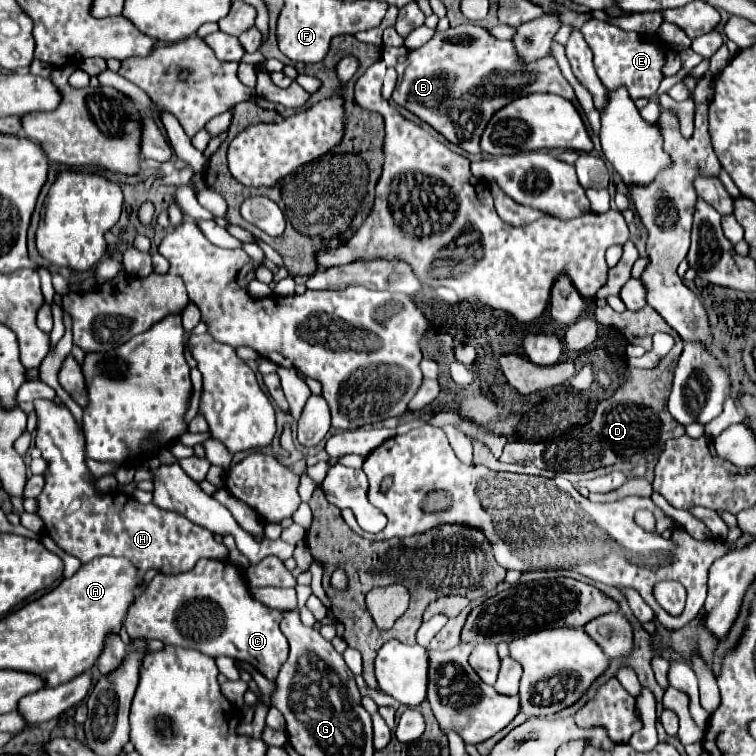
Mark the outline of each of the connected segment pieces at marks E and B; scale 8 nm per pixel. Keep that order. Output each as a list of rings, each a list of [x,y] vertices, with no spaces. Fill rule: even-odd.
[[[596,18],[588,20],[582,26],[582,34],[594,54],[594,66],[596,66],[598,78],[610,92],[618,88],[626,88],[632,100],[650,98],[652,94],[656,94],[664,78],[662,74],[662,68],[666,64],[666,42],[664,40],[652,42],[652,40],[646,40],[638,32],[626,32],[618,26],[612,26]]]
[[[474,24],[448,28],[444,32],[436,30],[424,46],[408,50],[406,60],[408,66],[398,88],[394,90],[394,102],[416,114],[448,142],[460,146],[468,154],[480,154],[480,132],[484,130],[488,116],[514,98],[532,92],[550,92],[574,100],[574,90],[562,76],[552,56],[528,66],[520,66],[510,40],[498,40],[490,36],[486,28]],[[452,110],[456,110],[460,116],[460,136],[458,122],[452,118]]]

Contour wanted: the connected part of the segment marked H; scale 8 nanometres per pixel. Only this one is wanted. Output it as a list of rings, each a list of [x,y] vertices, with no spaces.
[[[36,400],[38,412],[38,430],[36,430],[36,448],[42,452],[48,468],[44,472],[44,488],[36,498],[36,514],[44,522],[44,532],[70,556],[78,558],[82,564],[98,556],[122,556],[128,558],[140,572],[160,570],[162,574],[180,574],[192,570],[200,558],[228,558],[230,550],[222,542],[214,540],[214,534],[192,524],[188,518],[174,512],[160,512],[154,504],[140,504],[132,496],[120,492],[102,494],[96,490],[96,478],[86,466],[86,444],[82,426],[74,420],[66,406],[56,406],[52,400]]]

